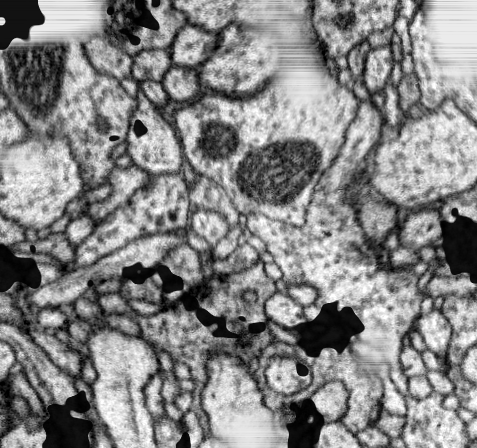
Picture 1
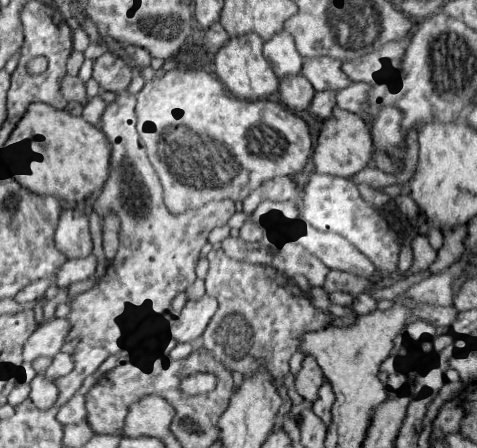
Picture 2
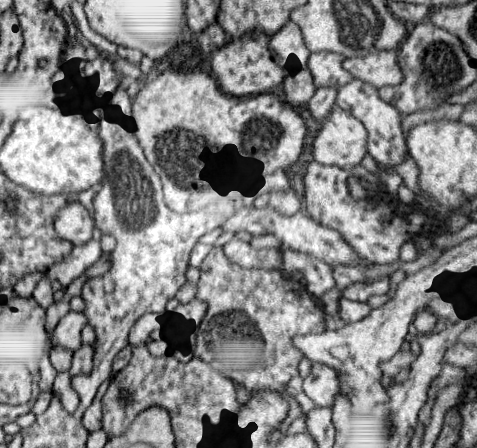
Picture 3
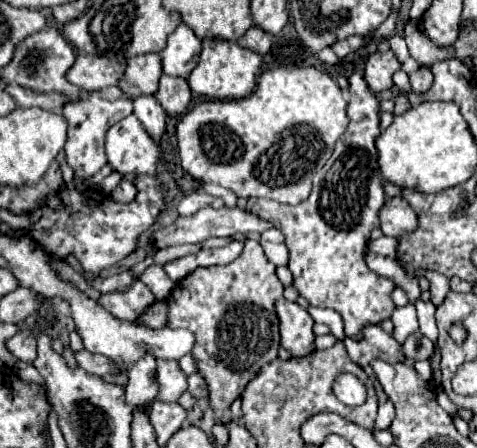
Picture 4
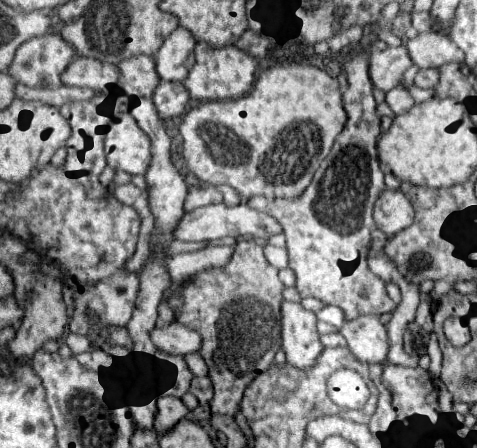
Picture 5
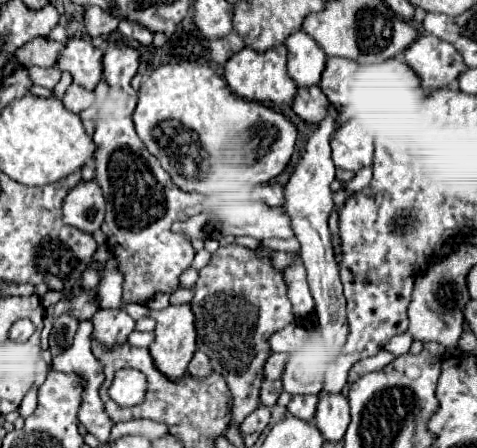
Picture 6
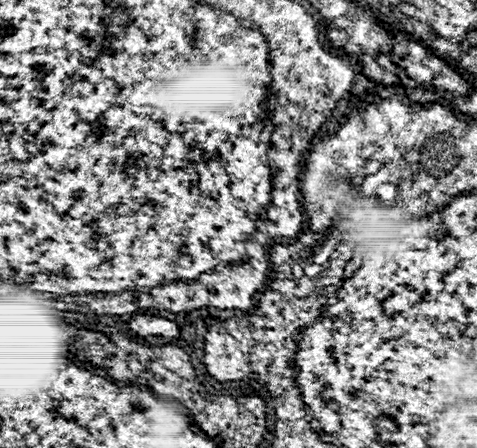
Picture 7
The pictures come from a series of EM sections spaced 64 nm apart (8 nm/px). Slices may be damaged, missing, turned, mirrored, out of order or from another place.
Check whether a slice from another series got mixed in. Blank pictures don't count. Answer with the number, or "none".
7

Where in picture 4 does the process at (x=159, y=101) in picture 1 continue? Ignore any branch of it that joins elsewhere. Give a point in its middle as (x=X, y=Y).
(x=145, y=109)

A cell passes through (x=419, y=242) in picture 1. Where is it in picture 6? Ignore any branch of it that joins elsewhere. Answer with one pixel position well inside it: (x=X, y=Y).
(x=85, y=208)

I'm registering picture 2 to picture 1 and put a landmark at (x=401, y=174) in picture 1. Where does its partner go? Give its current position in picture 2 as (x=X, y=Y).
(x=90, y=168)

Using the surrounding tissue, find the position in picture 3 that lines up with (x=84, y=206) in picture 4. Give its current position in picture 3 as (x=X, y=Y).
(x=392, y=207)

